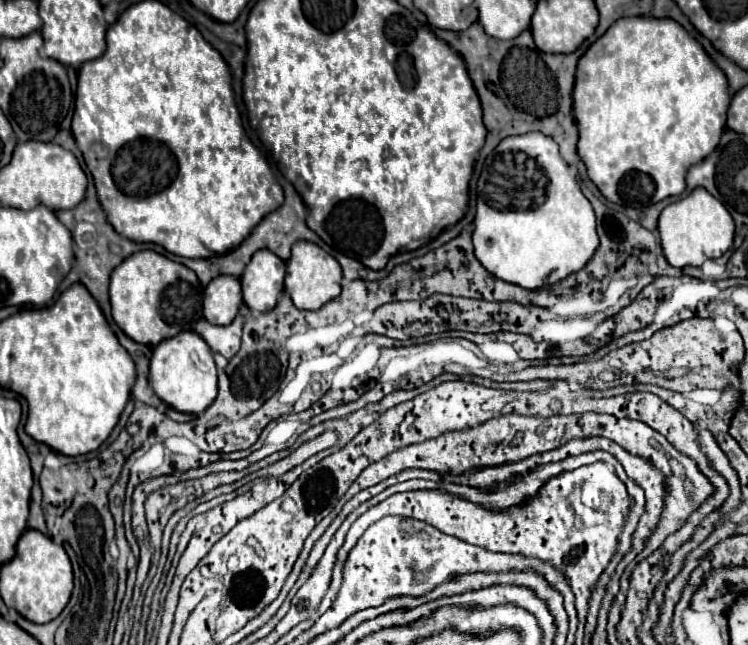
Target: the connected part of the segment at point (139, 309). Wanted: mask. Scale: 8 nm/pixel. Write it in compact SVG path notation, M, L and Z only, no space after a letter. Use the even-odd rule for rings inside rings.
M155 250L135 252L125 258L111 272L109 296L115 324L125 330L131 340L147 346L157 346L165 338L193 330L195 322L203 318L203 284L199 278L187 266L177 264Z

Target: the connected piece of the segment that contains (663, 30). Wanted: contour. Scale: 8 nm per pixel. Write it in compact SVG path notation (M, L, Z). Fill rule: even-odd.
M637 16L637 18L621 18L617 20L579 60L577 66L577 78L575 78L575 92L573 92L573 110L575 110L575 120L579 128L579 154L583 156L587 164L587 174L589 178L599 186L601 194L615 204L621 206L633 206L633 208L645 208L651 204L657 204L663 198L677 196L685 190L685 174L687 170L705 160L719 144L719 138L725 130L725 118L727 118L727 108L729 108L729 84L723 74L723 70L707 56L703 46L675 20L671 18L653 18L653 16Z

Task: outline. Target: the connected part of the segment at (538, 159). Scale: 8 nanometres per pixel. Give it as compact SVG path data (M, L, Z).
M529 132L509 136L487 156L483 172L477 182L477 214L473 230L473 246L477 260L499 280L519 284L527 290L537 290L555 284L573 272L585 268L599 246L595 230L595 212L585 198L569 166L559 154L557 142L545 134Z

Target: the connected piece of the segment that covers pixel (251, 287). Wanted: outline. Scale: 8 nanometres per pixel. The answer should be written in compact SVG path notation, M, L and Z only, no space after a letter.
M257 250L241 276L245 304L255 312L273 310L283 292L283 280L285 262L271 250Z

